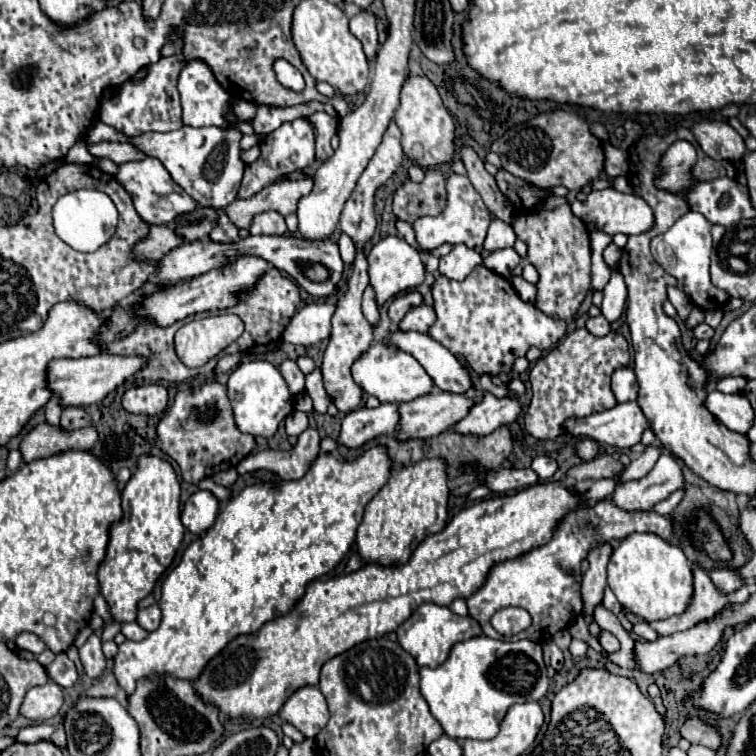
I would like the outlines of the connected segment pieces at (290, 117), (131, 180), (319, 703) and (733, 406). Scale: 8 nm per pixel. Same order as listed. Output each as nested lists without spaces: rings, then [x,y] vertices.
[[[312,101],[310,105],[296,105],[296,107],[290,107],[290,109],[274,109],[274,107],[260,105],[258,111],[256,111],[256,117],[252,121],[254,133],[252,135],[244,135],[242,141],[240,141],[240,147],[242,149],[250,149],[250,147],[258,145],[274,129],[278,129],[282,123],[294,121],[294,119],[298,119],[302,115],[310,115],[310,113],[316,113],[316,111],[326,111],[332,117],[336,115],[330,105],[322,105],[322,103],[316,103],[316,101]]]
[[[146,157],[142,161],[128,161],[118,165],[118,173],[116,173],[118,183],[130,193],[130,197],[134,199],[134,207],[138,211],[138,215],[148,223],[148,225],[168,225],[172,223],[176,217],[190,213],[198,207],[198,203],[184,191],[180,189],[170,173],[166,173],[164,165],[160,161],[154,161],[152,157]]]
[[[302,687],[294,691],[278,715],[282,721],[292,723],[304,737],[316,737],[330,717],[326,699],[318,687]]]
[[[712,389],[704,399],[704,407],[730,431],[736,431],[742,435],[748,433],[754,421],[754,411],[742,393],[726,395],[726,393],[720,393],[718,389]]]

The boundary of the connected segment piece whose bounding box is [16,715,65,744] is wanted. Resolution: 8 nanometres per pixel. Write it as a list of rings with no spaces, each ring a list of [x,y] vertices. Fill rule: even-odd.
[[[65,715],[62,716],[57,725],[36,724],[28,726],[20,731],[16,741],[31,744],[41,740],[49,740],[54,730],[63,725],[64,719]]]

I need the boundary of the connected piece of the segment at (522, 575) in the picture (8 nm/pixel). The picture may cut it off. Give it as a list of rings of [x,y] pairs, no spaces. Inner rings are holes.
[[[610,499],[598,503],[596,507],[578,507],[576,511],[570,511],[568,515],[564,515],[564,519],[554,527],[554,533],[550,537],[548,543],[540,545],[540,547],[534,547],[530,549],[528,553],[524,555],[518,555],[514,559],[506,559],[506,561],[500,561],[496,563],[490,571],[488,571],[488,577],[484,581],[484,585],[472,593],[466,603],[468,603],[468,611],[470,611],[470,617],[474,617],[480,625],[482,625],[482,633],[486,637],[492,637],[492,639],[498,639],[502,635],[498,635],[494,631],[494,627],[490,625],[490,617],[504,609],[504,607],[524,607],[530,615],[532,615],[532,625],[528,627],[526,633],[520,635],[530,639],[530,641],[536,641],[536,643],[544,643],[548,641],[554,633],[566,629],[580,613],[582,613],[582,599],[580,599],[580,561],[586,557],[586,553],[590,551],[590,545],[598,545],[598,537],[594,537],[594,529],[598,529],[598,537],[606,537],[606,541],[612,541],[612,539],[624,539],[628,537],[630,533],[634,531],[646,531],[646,533],[656,533],[660,535],[662,539],[670,539],[674,535],[672,531],[672,523],[668,517],[662,517],[662,515],[656,515],[654,511],[638,511],[638,513],[622,513],[622,509],[610,505]],[[566,571],[574,571],[574,575],[566,575]]]

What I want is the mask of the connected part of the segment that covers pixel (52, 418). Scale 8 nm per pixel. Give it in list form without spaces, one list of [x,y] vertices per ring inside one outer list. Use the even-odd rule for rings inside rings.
[[[54,395],[48,405],[44,407],[46,411],[46,421],[50,421],[50,425],[58,425],[58,415],[62,413],[62,403],[60,403],[60,395]]]

